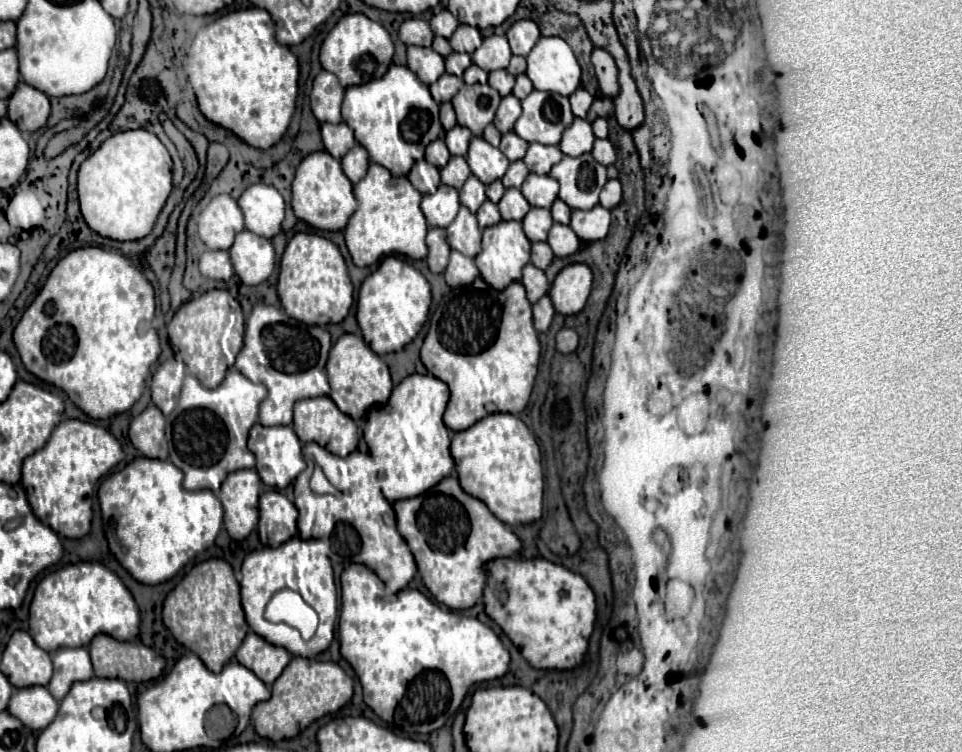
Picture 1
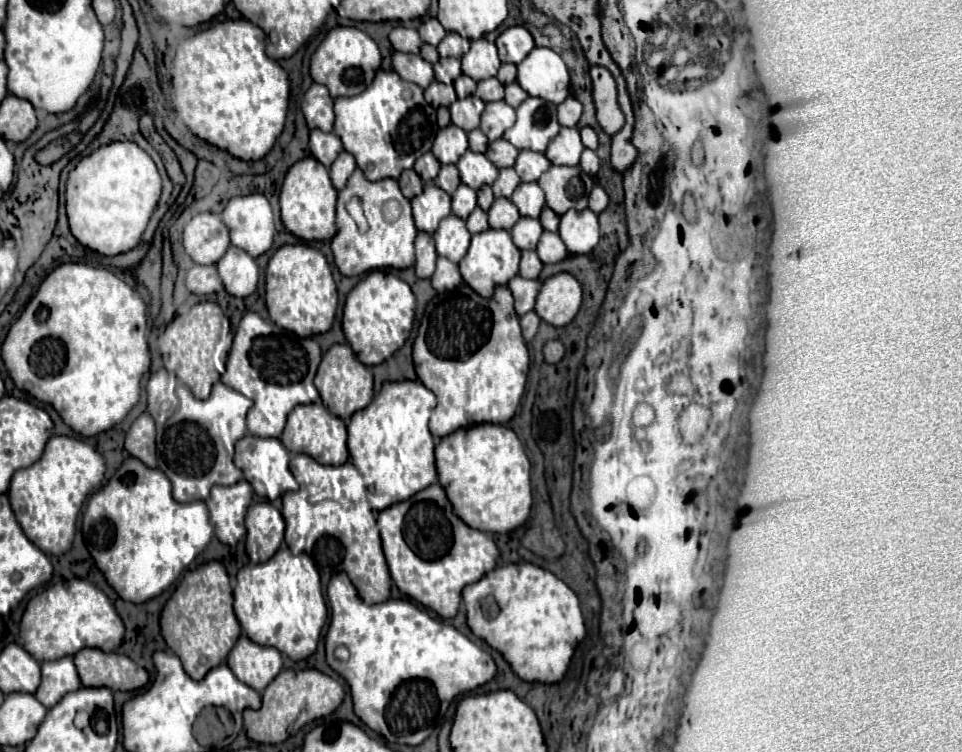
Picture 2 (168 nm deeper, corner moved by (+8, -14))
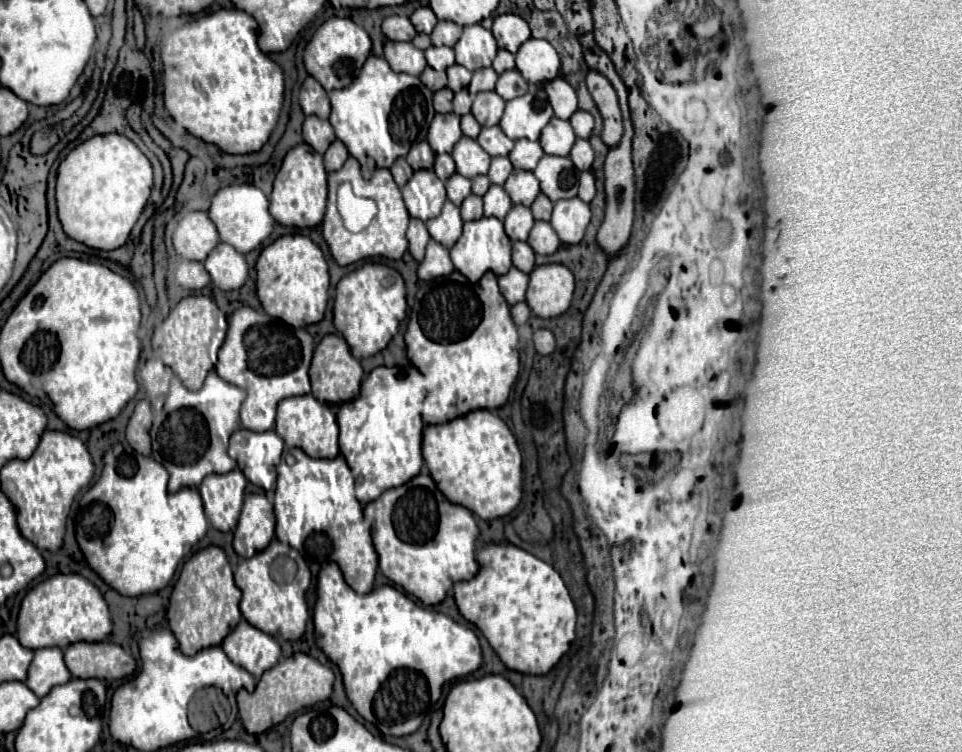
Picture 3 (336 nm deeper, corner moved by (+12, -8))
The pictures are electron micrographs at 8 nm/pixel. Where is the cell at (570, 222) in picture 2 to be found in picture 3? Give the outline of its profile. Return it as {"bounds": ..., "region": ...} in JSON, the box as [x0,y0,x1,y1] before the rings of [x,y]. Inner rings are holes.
{"bounds":[551,198,591,244],"region":[[[571,198],[555,202],[551,226],[555,228],[563,244],[579,244],[585,236],[589,222],[591,222],[591,210],[589,204],[585,204],[583,200]]]}

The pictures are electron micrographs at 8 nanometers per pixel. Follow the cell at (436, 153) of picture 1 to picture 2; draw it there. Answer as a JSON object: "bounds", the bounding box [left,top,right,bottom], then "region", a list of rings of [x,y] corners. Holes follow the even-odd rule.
{"bounds":[413,152,441,182],"region":[[[427,152],[427,154],[423,154],[423,158],[417,158],[413,170],[419,174],[419,178],[423,182],[433,182],[439,174],[439,168],[441,168],[439,160],[431,152]]]}

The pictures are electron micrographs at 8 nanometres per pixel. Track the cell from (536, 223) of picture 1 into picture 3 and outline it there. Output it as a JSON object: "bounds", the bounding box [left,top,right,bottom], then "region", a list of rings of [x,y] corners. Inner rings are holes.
{"bounds":[503,204,535,240],"region":[[[519,204],[519,206],[511,208],[511,212],[505,216],[503,224],[505,224],[505,232],[511,240],[527,240],[531,228],[535,224],[535,218],[527,206]]]}

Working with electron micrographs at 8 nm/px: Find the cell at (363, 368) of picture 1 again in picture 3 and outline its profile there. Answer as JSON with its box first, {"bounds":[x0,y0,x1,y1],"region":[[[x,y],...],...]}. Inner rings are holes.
{"bounds":[309,334,363,406],"region":[[[329,334],[315,348],[313,362],[311,362],[311,368],[309,368],[309,378],[311,378],[311,388],[313,388],[311,394],[319,402],[339,406],[339,404],[359,396],[359,388],[361,388],[361,380],[363,380],[363,368],[361,368],[359,360],[355,360],[351,356],[343,336]]]}

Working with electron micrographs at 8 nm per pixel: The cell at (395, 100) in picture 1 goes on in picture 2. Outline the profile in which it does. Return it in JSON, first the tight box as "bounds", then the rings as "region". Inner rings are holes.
{"bounds":[333,70,439,180],"region":[[[377,70],[375,80],[371,82],[371,86],[367,86],[367,90],[363,90],[363,94],[357,94],[355,98],[335,98],[333,108],[333,132],[341,138],[343,148],[355,156],[357,166],[369,180],[399,178],[401,172],[413,168],[417,156],[423,156],[431,150],[431,142],[439,130],[435,122],[435,108],[425,102],[423,90],[413,82],[403,82],[395,72]]]}

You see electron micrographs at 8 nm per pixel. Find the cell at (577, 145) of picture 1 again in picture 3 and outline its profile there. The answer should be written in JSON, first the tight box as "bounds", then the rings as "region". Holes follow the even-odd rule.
{"bounds":[541,118,575,156],"region":[[[553,118],[541,132],[541,148],[553,156],[569,156],[575,144],[575,132],[567,120]]]}

